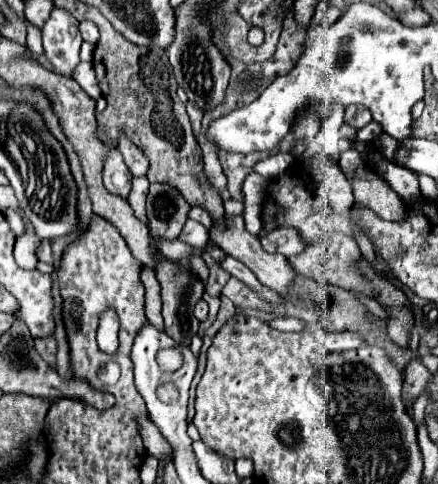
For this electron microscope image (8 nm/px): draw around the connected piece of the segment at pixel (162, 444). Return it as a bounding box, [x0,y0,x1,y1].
[139,418,174,462]

